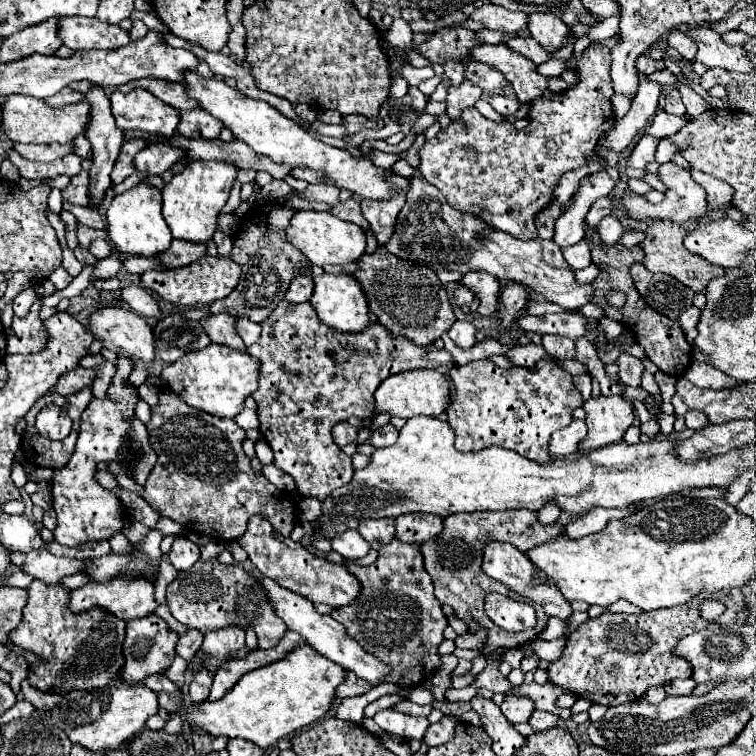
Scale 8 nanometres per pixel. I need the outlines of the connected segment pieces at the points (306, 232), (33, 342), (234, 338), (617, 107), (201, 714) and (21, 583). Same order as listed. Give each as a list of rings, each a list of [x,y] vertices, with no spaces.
[[[299,211],[287,227],[287,241],[301,249],[313,265],[345,265],[357,261],[367,249],[367,237],[361,227],[345,223],[325,211]]]
[[[37,295],[31,311],[25,317],[17,317],[17,315],[13,317],[11,329],[15,331],[15,337],[7,339],[7,353],[31,355],[45,349],[47,329],[39,319],[39,309],[43,307],[41,301],[43,301],[43,295]]]
[[[217,313],[217,315],[209,315],[201,319],[199,323],[203,323],[203,329],[207,329],[207,337],[211,337],[211,341],[229,345],[235,349],[245,349],[243,341],[235,333],[235,317],[227,313]]]
[[[615,93],[611,97],[611,103],[613,103],[613,111],[617,117],[623,117],[629,109],[631,109],[631,103],[633,103],[633,97],[623,97],[619,93]]]
[[[303,643],[303,645],[297,645],[295,651],[287,653],[287,657],[247,673],[223,699],[193,703],[187,709],[187,719],[189,719],[189,725],[197,725],[205,733],[249,739],[249,741],[257,743],[261,749],[269,749],[279,739],[285,739],[293,731],[307,727],[309,723],[325,717],[335,701],[335,689],[343,683],[343,677],[345,677],[343,667],[335,665],[333,661],[327,661],[327,657],[323,657],[321,653],[315,653],[315,649],[311,649],[307,643]]]
[[[17,571],[17,573],[6,579],[6,586],[25,589],[25,587],[27,587],[31,581],[33,581],[33,577],[27,577],[27,573],[21,573],[21,571]]]

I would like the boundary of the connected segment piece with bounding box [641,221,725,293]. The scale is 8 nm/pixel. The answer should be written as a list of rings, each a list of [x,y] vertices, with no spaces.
[[[653,221],[647,231],[645,231],[645,239],[641,243],[641,249],[645,251],[645,259],[643,265],[651,271],[651,273],[667,273],[671,277],[675,277],[677,281],[681,281],[685,287],[693,289],[693,293],[705,293],[707,285],[711,279],[721,277],[725,273],[723,267],[719,265],[711,265],[707,259],[689,253],[683,245],[683,237],[687,235],[687,231],[677,225],[677,223],[669,223],[669,221]]]

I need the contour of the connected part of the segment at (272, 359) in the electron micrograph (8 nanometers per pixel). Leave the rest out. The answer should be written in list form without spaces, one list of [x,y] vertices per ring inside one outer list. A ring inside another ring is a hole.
[[[283,299],[261,323],[261,329],[259,341],[247,349],[261,361],[259,389],[251,395],[257,401],[261,435],[275,453],[273,465],[295,479],[295,485],[303,497],[315,497],[319,501],[323,501],[337,487],[347,485],[355,473],[351,457],[347,457],[331,437],[333,425],[347,421],[353,415],[359,419],[375,417],[373,393],[389,375],[421,367],[435,369],[453,363],[453,357],[445,349],[437,349],[435,345],[421,347],[413,341],[407,341],[407,337],[391,337],[391,333],[387,333],[379,321],[371,321],[363,333],[335,333],[335,329],[327,329],[327,325],[315,317],[311,303],[291,305]]]

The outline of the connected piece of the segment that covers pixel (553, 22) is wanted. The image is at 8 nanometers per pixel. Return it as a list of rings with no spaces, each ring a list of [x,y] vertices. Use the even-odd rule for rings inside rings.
[[[533,13],[529,15],[529,31],[531,37],[543,45],[543,49],[547,49],[547,53],[555,53],[555,49],[563,47],[563,41],[567,41],[567,25],[551,15],[551,13]]]

